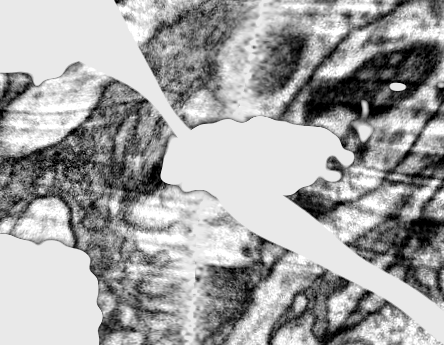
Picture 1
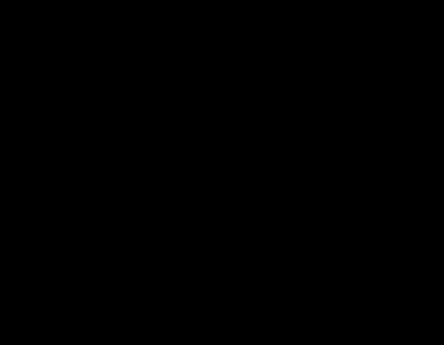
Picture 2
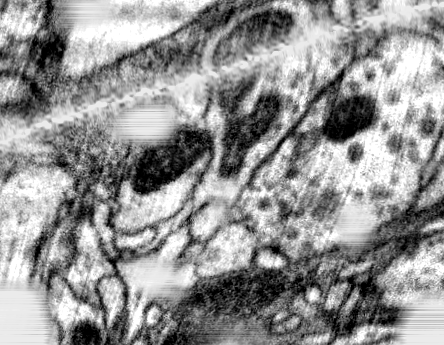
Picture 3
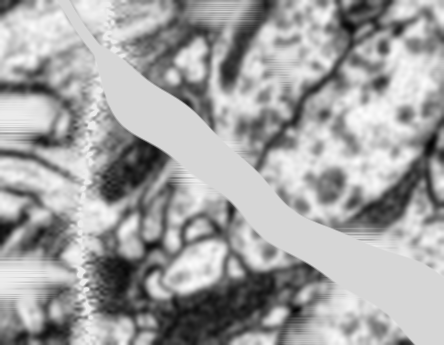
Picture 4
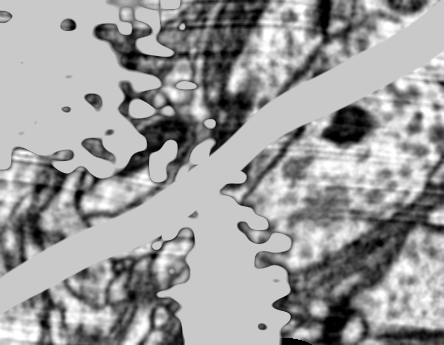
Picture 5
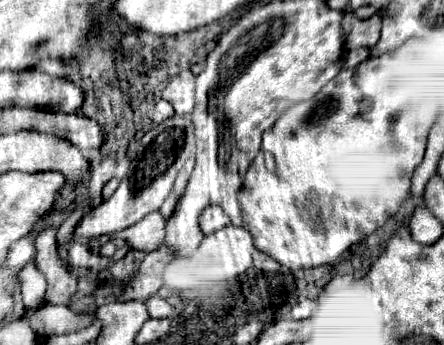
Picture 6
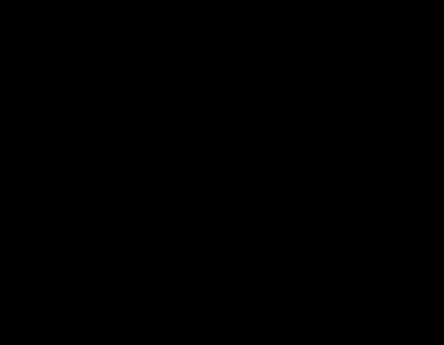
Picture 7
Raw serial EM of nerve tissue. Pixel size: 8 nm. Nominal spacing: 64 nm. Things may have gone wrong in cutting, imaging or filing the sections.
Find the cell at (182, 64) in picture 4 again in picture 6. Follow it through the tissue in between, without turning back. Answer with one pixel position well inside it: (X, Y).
(181, 93)

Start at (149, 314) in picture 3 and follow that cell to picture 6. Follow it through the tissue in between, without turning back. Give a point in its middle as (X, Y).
(160, 308)

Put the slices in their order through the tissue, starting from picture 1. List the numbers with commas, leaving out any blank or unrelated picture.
1, 3, 5, 6, 4

